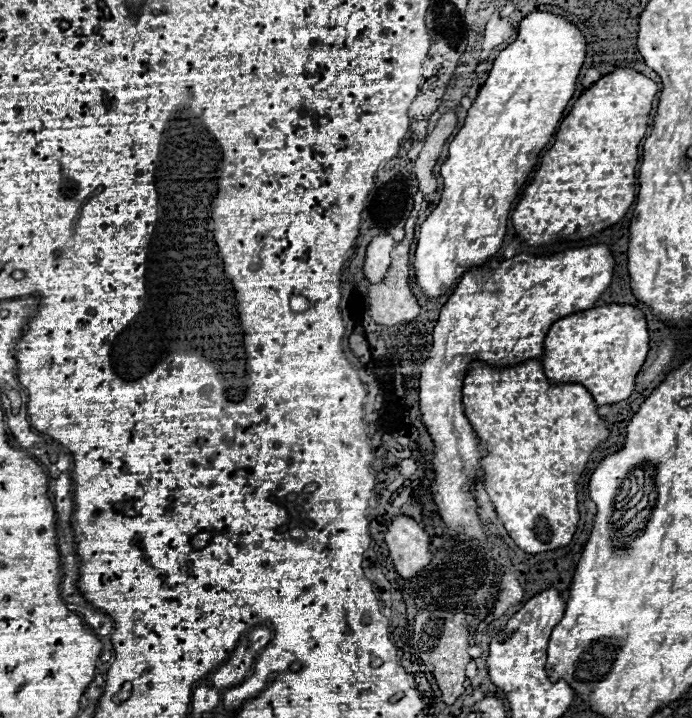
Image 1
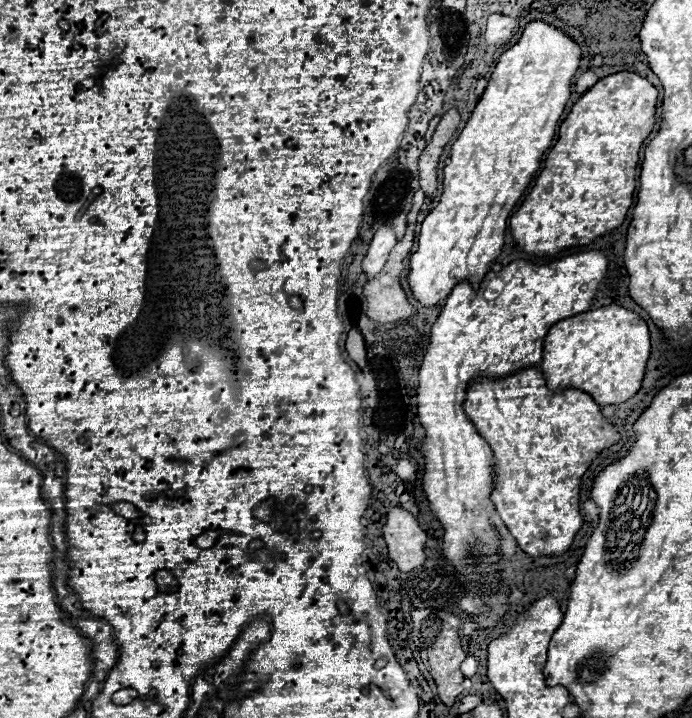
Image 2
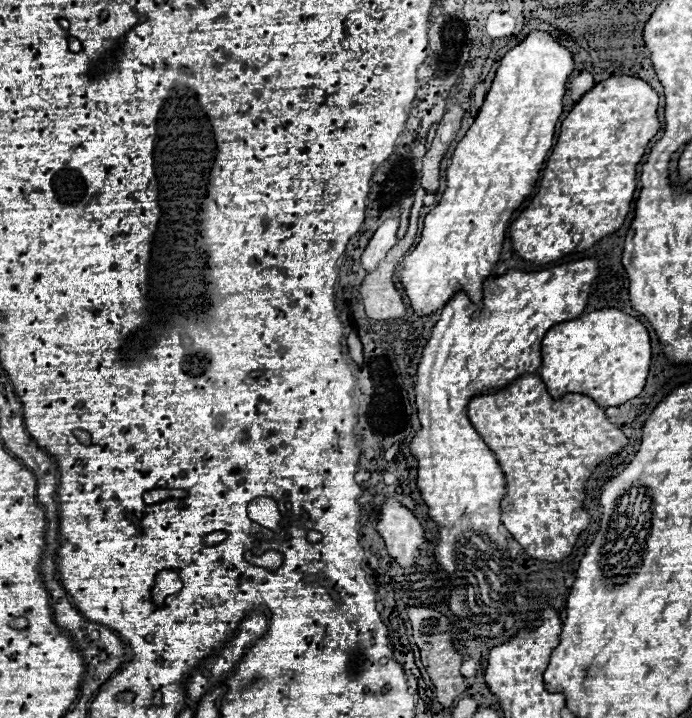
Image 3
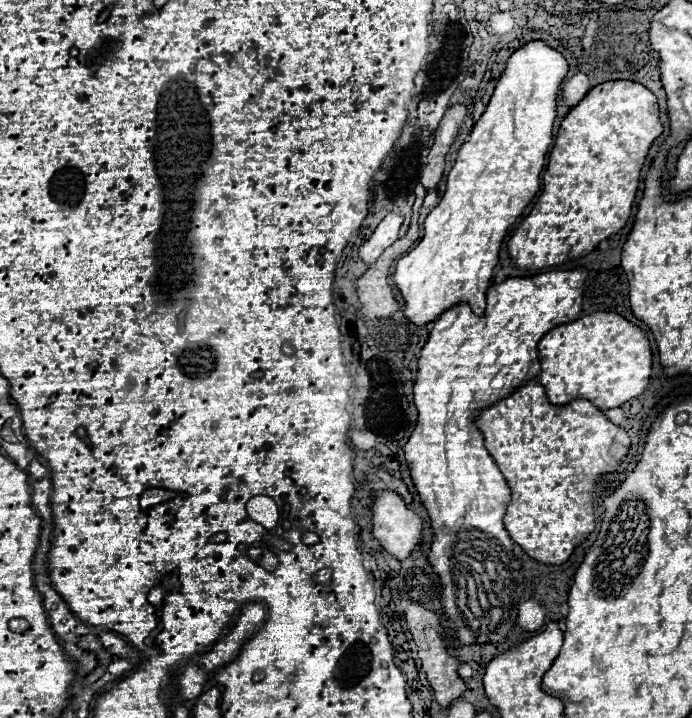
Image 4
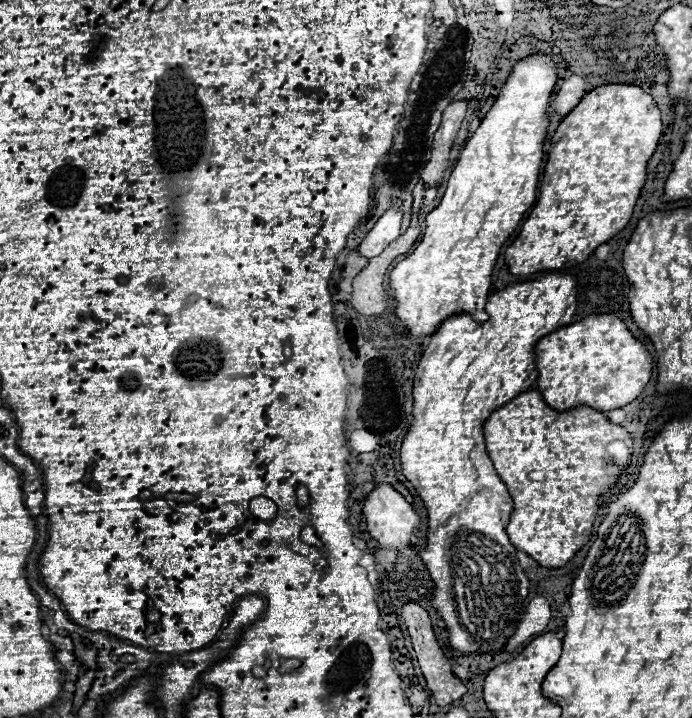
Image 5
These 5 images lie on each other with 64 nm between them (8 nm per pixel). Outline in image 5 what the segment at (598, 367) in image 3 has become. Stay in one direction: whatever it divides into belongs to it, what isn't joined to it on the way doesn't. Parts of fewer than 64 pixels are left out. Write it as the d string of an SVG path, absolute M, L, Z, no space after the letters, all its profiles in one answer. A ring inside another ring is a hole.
M596 314L588 316L576 324L564 326L562 330L556 330L548 334L546 338L540 338L534 346L534 358L538 368L538 390L544 398L544 402L554 410L572 410L576 406L590 406L598 412L610 412L616 408L622 408L630 404L648 384L652 376L652 358L646 346L636 340L626 324L610 314Z

